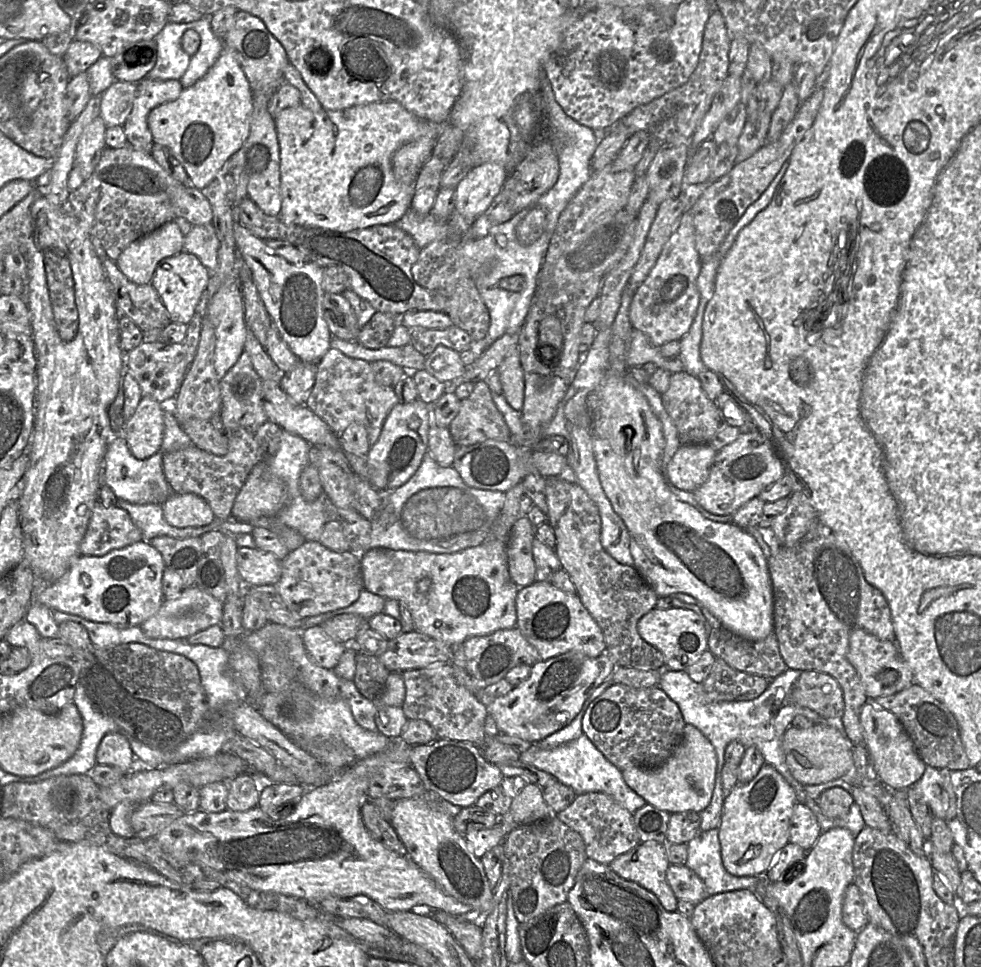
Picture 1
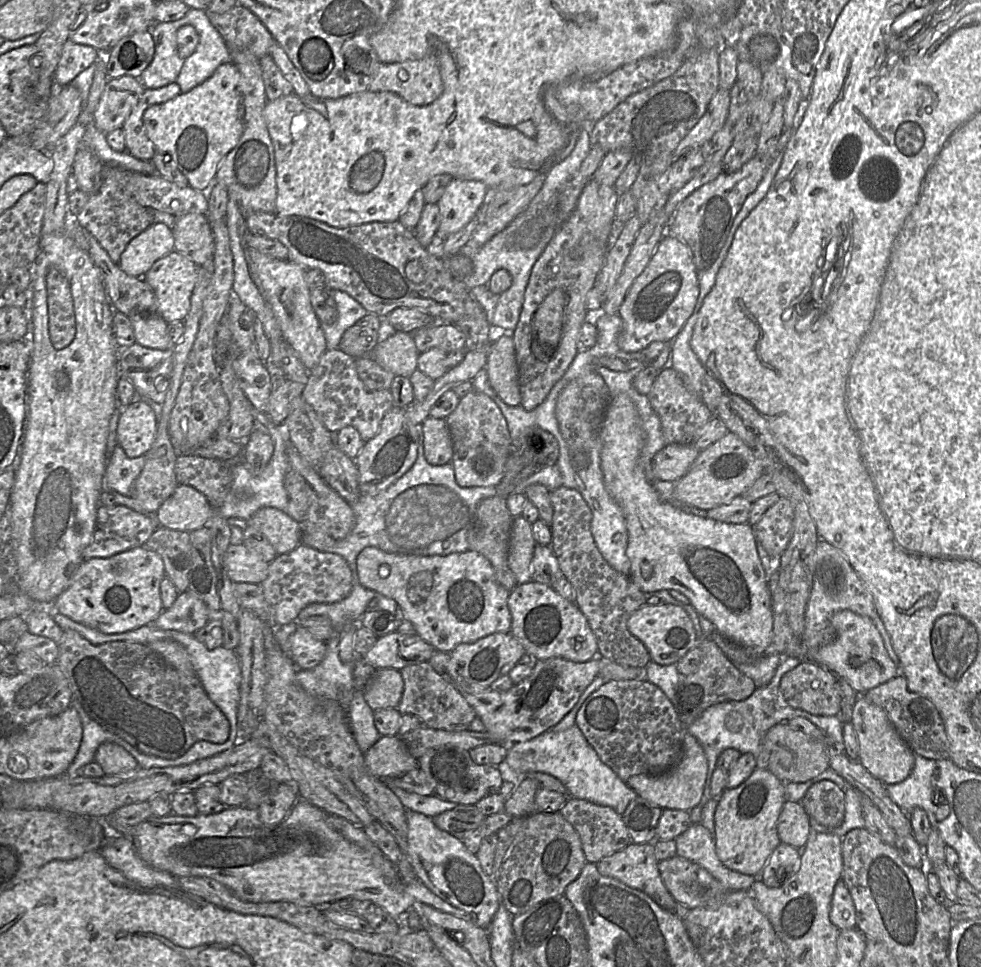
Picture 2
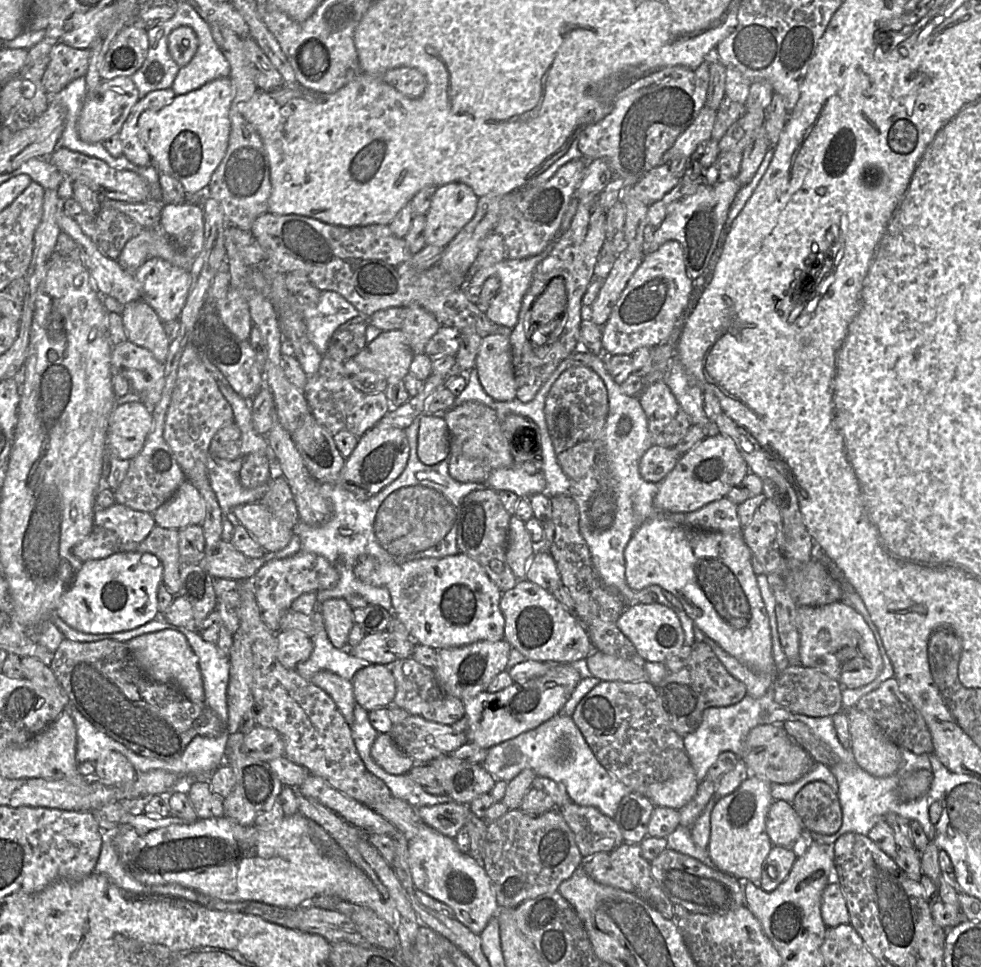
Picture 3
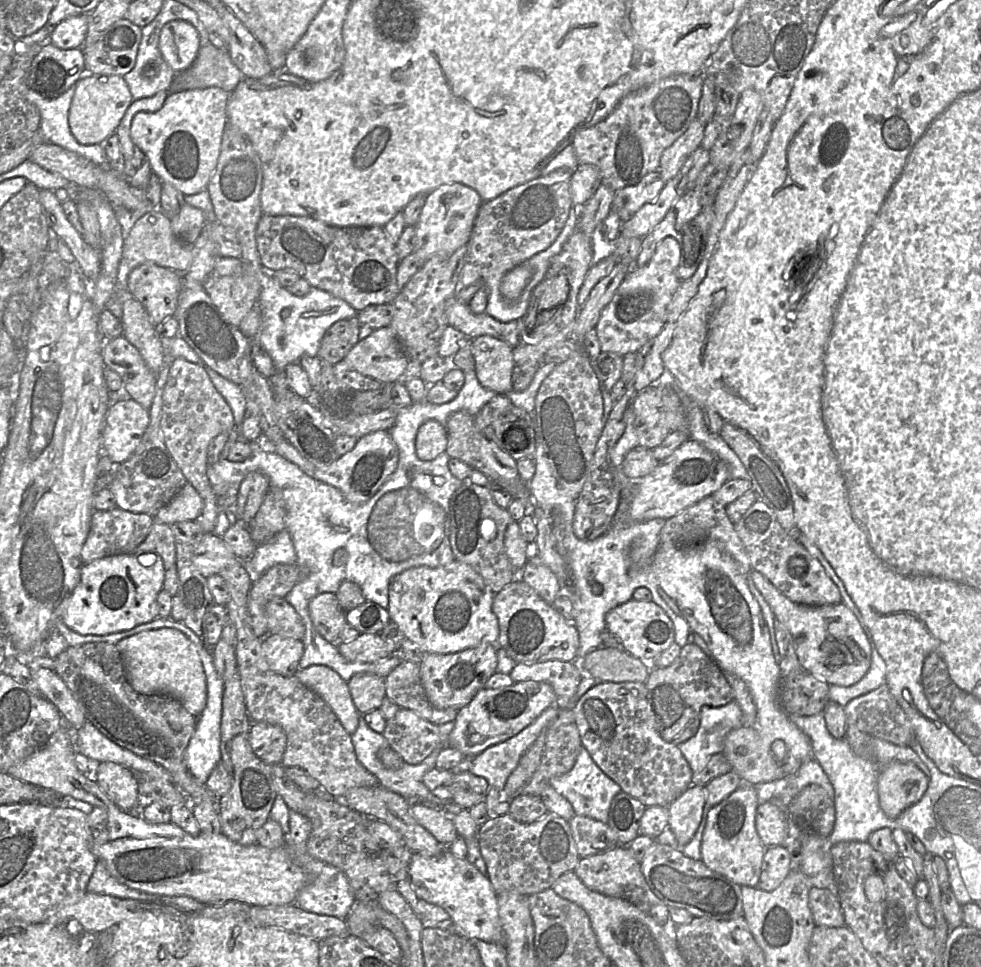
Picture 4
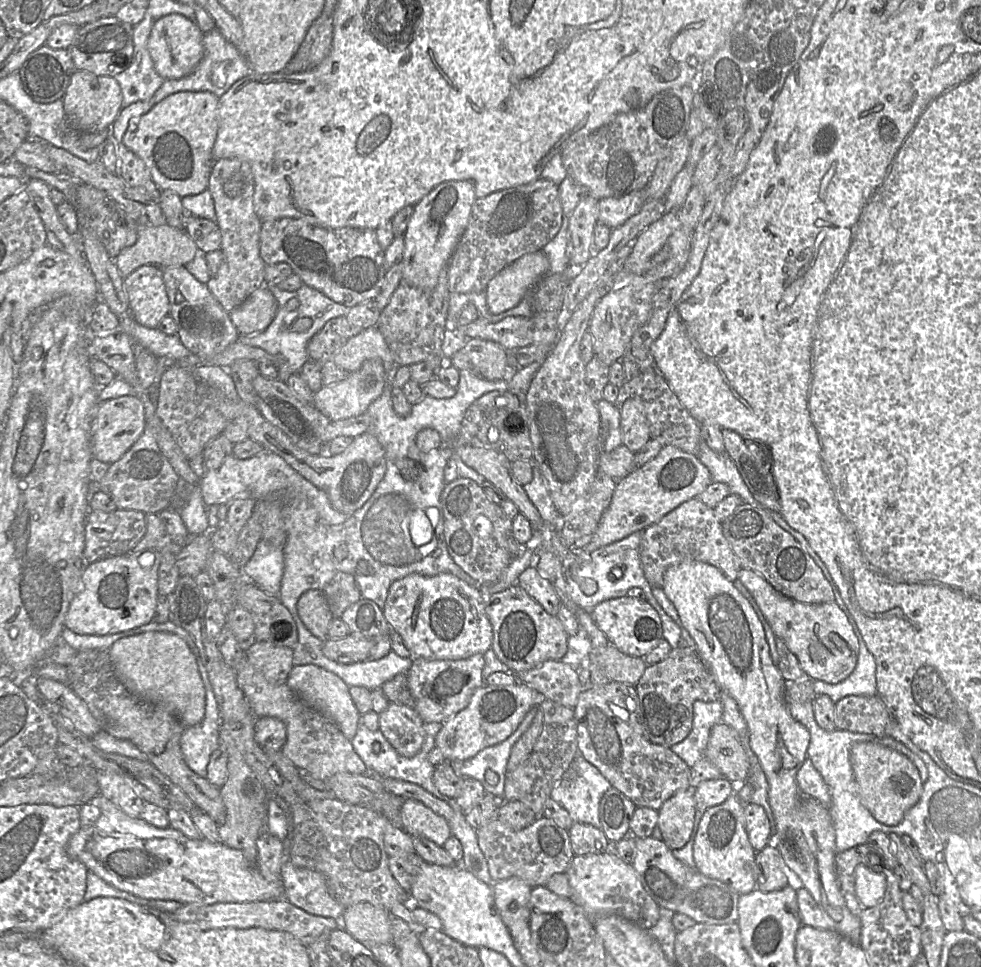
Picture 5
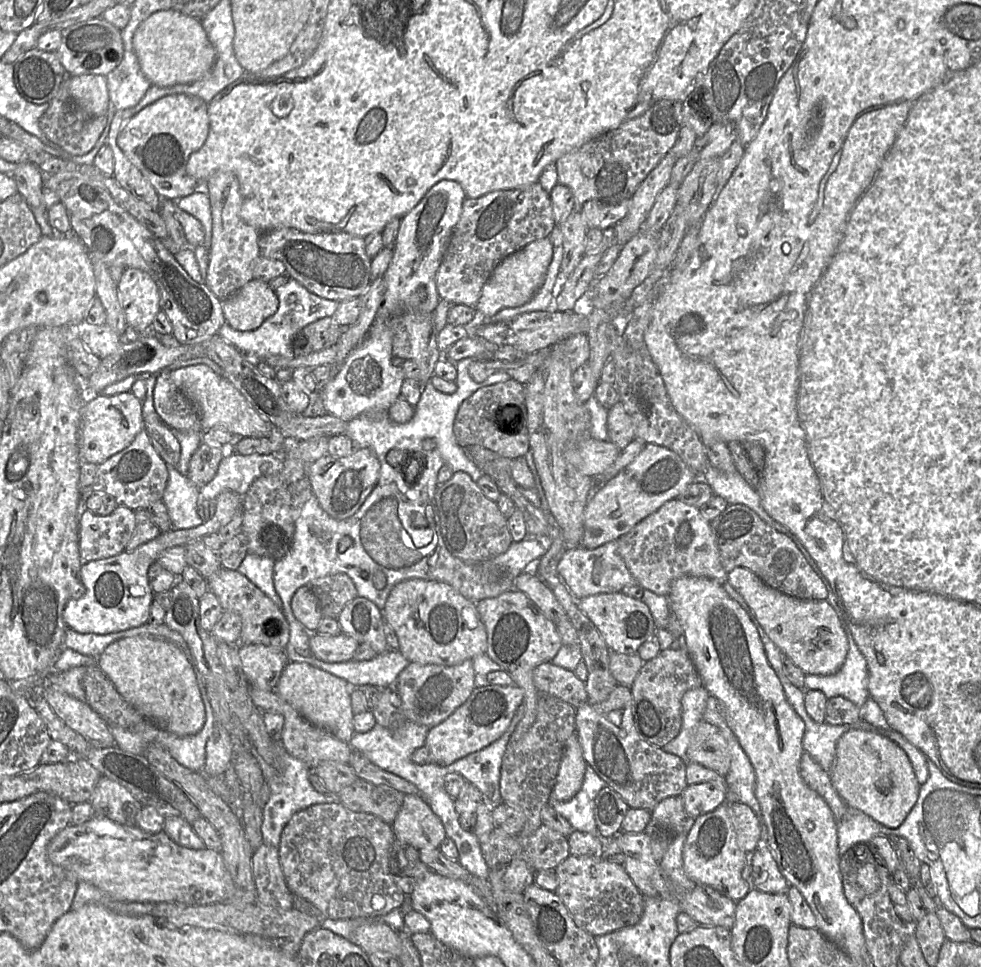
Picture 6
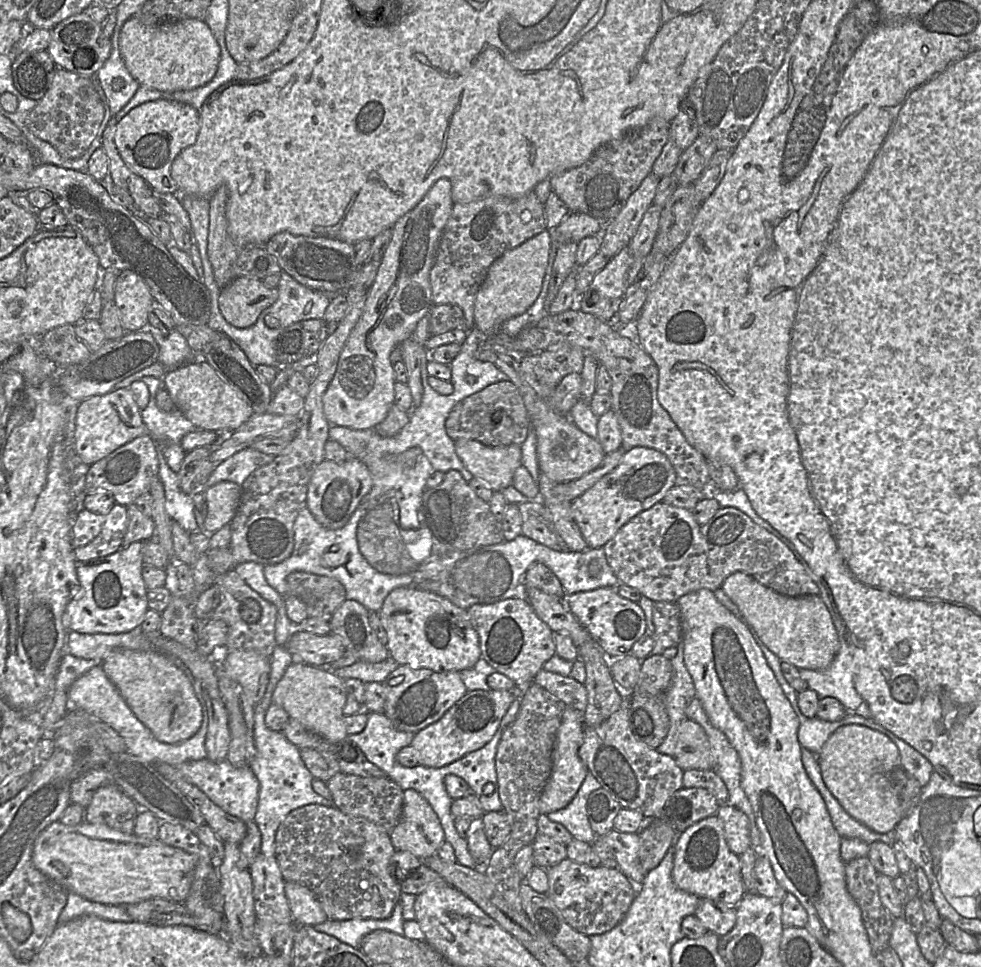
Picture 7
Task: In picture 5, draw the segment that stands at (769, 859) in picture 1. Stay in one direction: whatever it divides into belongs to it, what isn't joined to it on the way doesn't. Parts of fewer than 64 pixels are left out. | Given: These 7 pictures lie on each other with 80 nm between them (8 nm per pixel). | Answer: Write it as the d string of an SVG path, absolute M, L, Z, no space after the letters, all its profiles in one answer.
M732 794L722 804L707 809L699 822L693 845L694 868L707 877L726 883L740 896L757 888L757 852L750 844L745 829L745 804Z

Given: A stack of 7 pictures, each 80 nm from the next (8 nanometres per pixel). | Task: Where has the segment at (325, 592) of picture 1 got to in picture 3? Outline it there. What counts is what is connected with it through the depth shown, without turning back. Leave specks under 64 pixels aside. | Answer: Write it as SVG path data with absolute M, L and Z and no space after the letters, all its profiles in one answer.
M300 550L291 557L265 562L252 579L264 623L273 632L279 632L280 618L286 610L291 609L296 598L304 593L333 588L339 580L339 574L323 556Z

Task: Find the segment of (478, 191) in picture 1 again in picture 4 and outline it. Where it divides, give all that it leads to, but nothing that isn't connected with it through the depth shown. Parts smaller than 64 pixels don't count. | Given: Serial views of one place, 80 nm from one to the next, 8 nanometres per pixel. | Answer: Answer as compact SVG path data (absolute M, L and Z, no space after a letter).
M461 183L442 184L426 194L420 216L414 225L414 249L425 262L434 255L449 255L469 239L482 200L470 187Z

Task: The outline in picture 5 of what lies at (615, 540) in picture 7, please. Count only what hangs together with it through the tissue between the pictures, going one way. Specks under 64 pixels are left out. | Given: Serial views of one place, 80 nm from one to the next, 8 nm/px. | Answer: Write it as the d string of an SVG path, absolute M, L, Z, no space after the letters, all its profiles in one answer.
M698 498L682 503L659 522L643 530L640 560L645 578L653 588L662 588L665 572L685 561L710 564L731 582L738 579L738 573L742 569L723 535L721 522L715 517L714 509Z

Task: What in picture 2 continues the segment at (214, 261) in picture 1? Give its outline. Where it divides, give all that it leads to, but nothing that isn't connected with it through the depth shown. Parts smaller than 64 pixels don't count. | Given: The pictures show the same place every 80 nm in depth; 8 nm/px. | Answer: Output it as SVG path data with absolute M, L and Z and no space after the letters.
M188 213L178 217L171 229L174 251L181 253L198 266L214 259L214 235L205 214Z

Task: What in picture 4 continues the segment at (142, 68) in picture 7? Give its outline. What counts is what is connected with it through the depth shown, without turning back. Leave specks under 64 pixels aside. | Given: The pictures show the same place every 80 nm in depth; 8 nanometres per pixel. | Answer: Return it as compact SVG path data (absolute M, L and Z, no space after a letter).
M183 20L167 22L160 33L159 49L163 59L176 72L189 69L195 62L200 37L196 28Z

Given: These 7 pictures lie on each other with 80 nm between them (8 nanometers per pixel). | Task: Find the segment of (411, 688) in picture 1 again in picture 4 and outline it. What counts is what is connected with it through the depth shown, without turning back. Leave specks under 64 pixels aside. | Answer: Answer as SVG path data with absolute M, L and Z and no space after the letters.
M402 660L385 678L385 685L388 699L433 724L442 725L456 719L457 709L438 709L428 701L421 681L420 667L414 662Z

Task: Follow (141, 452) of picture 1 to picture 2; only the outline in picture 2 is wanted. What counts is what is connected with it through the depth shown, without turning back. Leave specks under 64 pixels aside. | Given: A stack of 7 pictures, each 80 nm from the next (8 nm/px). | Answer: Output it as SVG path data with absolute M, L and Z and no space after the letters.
M136 401L121 408L117 444L129 458L144 456L155 440L156 431L156 414L148 403Z

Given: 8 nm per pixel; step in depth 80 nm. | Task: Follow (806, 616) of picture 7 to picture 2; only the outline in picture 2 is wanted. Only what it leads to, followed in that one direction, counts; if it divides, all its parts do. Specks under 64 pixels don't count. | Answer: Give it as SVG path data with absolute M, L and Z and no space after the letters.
M840 610L831 617L835 639L815 654L814 662L844 679L858 694L883 684L900 671L885 648L883 638L872 621L850 610Z

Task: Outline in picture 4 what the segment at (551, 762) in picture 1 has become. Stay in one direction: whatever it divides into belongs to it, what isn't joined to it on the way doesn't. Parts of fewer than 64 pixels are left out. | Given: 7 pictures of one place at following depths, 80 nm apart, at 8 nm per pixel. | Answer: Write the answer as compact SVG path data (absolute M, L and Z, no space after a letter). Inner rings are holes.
M556 705L547 708L517 735L492 745L469 759L469 771L485 778L490 787L495 787L503 794L506 781L517 767L520 758L534 743L541 731L557 716L559 709ZM583 746L572 769L561 776L551 779L550 785L570 802L575 815L586 816L604 823L608 821L612 799L622 791L621 787L595 764Z

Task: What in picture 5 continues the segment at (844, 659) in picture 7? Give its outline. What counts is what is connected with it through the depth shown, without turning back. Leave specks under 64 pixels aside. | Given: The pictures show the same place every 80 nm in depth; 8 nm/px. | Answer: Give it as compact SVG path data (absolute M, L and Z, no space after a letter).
M846 614L859 641L859 653L854 671L842 682L829 684L820 680L813 680L815 694L826 695L836 703L847 696L877 695L876 663L873 655L867 649L860 632L850 615Z

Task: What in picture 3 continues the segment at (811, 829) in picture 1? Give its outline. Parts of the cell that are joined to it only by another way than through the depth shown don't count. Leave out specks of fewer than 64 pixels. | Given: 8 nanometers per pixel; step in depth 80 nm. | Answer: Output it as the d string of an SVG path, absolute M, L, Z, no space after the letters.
M774 801L766 816L766 832L773 846L792 848L804 831L791 803Z

